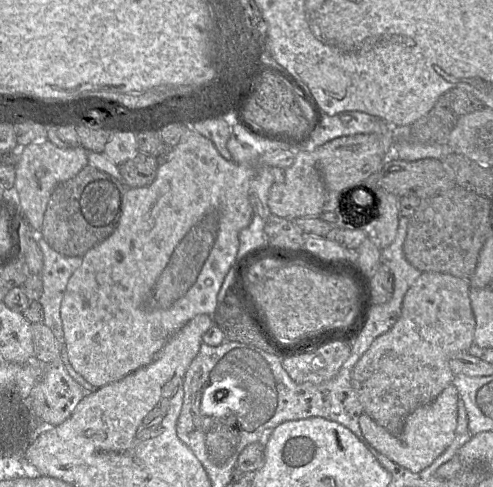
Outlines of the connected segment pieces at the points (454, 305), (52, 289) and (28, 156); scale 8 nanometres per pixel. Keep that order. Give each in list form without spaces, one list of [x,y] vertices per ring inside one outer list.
[[[422,272],[420,277],[406,292],[402,301],[401,314],[397,322],[388,332],[379,336],[373,341],[369,349],[362,355],[362,357],[353,367],[351,372],[351,385],[358,395],[358,399],[363,408],[363,413],[369,415],[377,424],[384,427],[391,434],[399,435],[404,428],[405,420],[409,414],[411,414],[417,408],[434,401],[447,386],[452,384],[455,375],[449,366],[450,359],[456,353],[467,352],[474,344],[475,317],[471,308],[469,293],[469,280],[464,280],[462,278],[445,273]]]
[[[38,234],[36,242],[43,253],[43,268],[40,273],[42,294],[38,300],[43,308],[43,323],[50,328],[59,343],[64,344],[60,306],[68,280],[81,265],[82,257],[59,254]]]
[[[48,140],[35,142],[19,149],[19,160],[15,165],[14,193],[11,193],[11,198],[20,209],[22,217],[27,220],[35,232],[39,232],[42,227],[45,210],[53,190],[58,184],[77,175],[88,164],[87,152],[93,151],[87,151],[83,147],[61,149]]]

